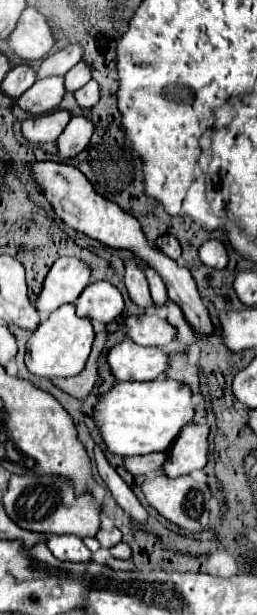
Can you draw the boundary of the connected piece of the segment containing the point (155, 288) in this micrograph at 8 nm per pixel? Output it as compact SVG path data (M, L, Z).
M140 264L140 266L144 268L144 274L146 274L146 278L148 278L148 284L150 284L150 292L152 292L154 302L156 302L158 306L164 306L168 292L166 292L166 286L164 286L162 278L160 278L150 266L146 266L146 264Z

